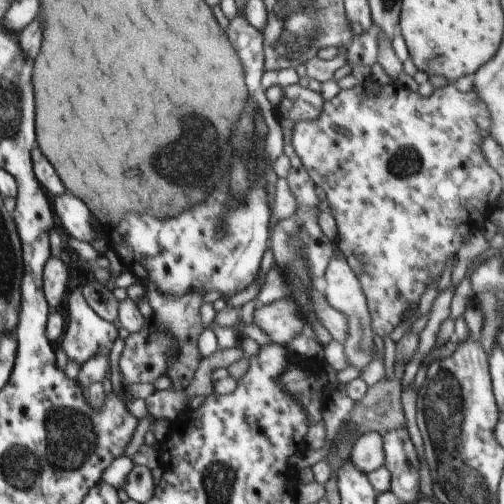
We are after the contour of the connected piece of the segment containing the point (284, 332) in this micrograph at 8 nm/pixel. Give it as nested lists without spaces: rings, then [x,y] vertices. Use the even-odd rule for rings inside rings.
[[[282,298],[268,305],[256,305],[253,323],[264,332],[272,343],[286,345],[300,334],[308,334],[310,324],[300,316],[298,306]]]

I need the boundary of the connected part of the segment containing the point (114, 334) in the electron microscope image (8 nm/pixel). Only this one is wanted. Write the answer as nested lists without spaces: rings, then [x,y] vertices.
[[[80,289],[74,290],[68,298],[68,318],[70,320],[68,320],[66,332],[62,336],[60,348],[65,352],[68,361],[75,361],[83,366],[98,354],[109,356],[114,342],[119,338],[118,329],[112,322],[102,320],[98,314],[94,313],[94,310],[90,309]]]

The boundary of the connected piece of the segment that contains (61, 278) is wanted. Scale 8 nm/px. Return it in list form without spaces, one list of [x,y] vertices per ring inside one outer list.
[[[50,256],[43,269],[43,292],[51,311],[57,311],[68,288],[70,272],[62,260]]]

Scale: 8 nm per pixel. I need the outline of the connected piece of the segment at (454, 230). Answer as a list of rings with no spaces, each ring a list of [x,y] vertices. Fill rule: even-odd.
[[[376,82],[356,85],[350,90],[340,90],[332,100],[324,100],[320,116],[313,120],[300,120],[294,126],[292,132],[292,146],[295,155],[302,162],[310,180],[314,182],[318,191],[322,192],[328,211],[334,216],[338,227],[336,247],[346,256],[350,268],[354,270],[360,282],[362,292],[366,296],[372,330],[379,337],[396,336],[402,325],[402,318],[408,308],[419,305],[420,298],[428,284],[438,281],[442,271],[446,268],[446,262],[454,257],[464,238],[481,231],[489,217],[501,207],[499,195],[502,194],[501,177],[490,168],[480,150],[482,138],[490,135],[490,114],[486,104],[478,98],[478,94],[472,89],[470,92],[460,92],[454,82],[444,88],[436,89],[430,96],[420,96],[418,92],[412,92],[398,82],[391,82],[387,86],[380,86]],[[338,128],[344,128],[349,134],[338,132]]]

